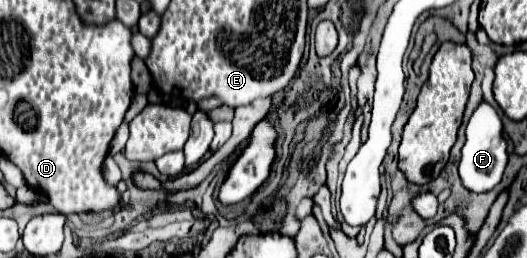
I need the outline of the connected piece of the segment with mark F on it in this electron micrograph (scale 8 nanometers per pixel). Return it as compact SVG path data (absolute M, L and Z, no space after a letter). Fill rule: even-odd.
M480 102L480 106L472 112L468 120L466 144L462 148L462 158L458 166L464 188L470 192L492 190L502 180L506 162L508 162L508 154L506 154L506 140L502 138L502 120L488 102Z

